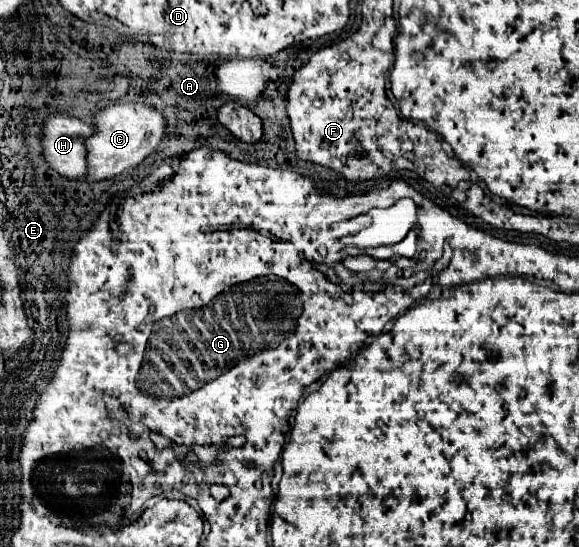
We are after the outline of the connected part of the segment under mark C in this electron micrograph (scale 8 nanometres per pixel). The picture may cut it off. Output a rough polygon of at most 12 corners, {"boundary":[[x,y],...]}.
{"boundary":[[107,103],[85,141],[85,181],[103,181],[161,143],[165,119]]}

